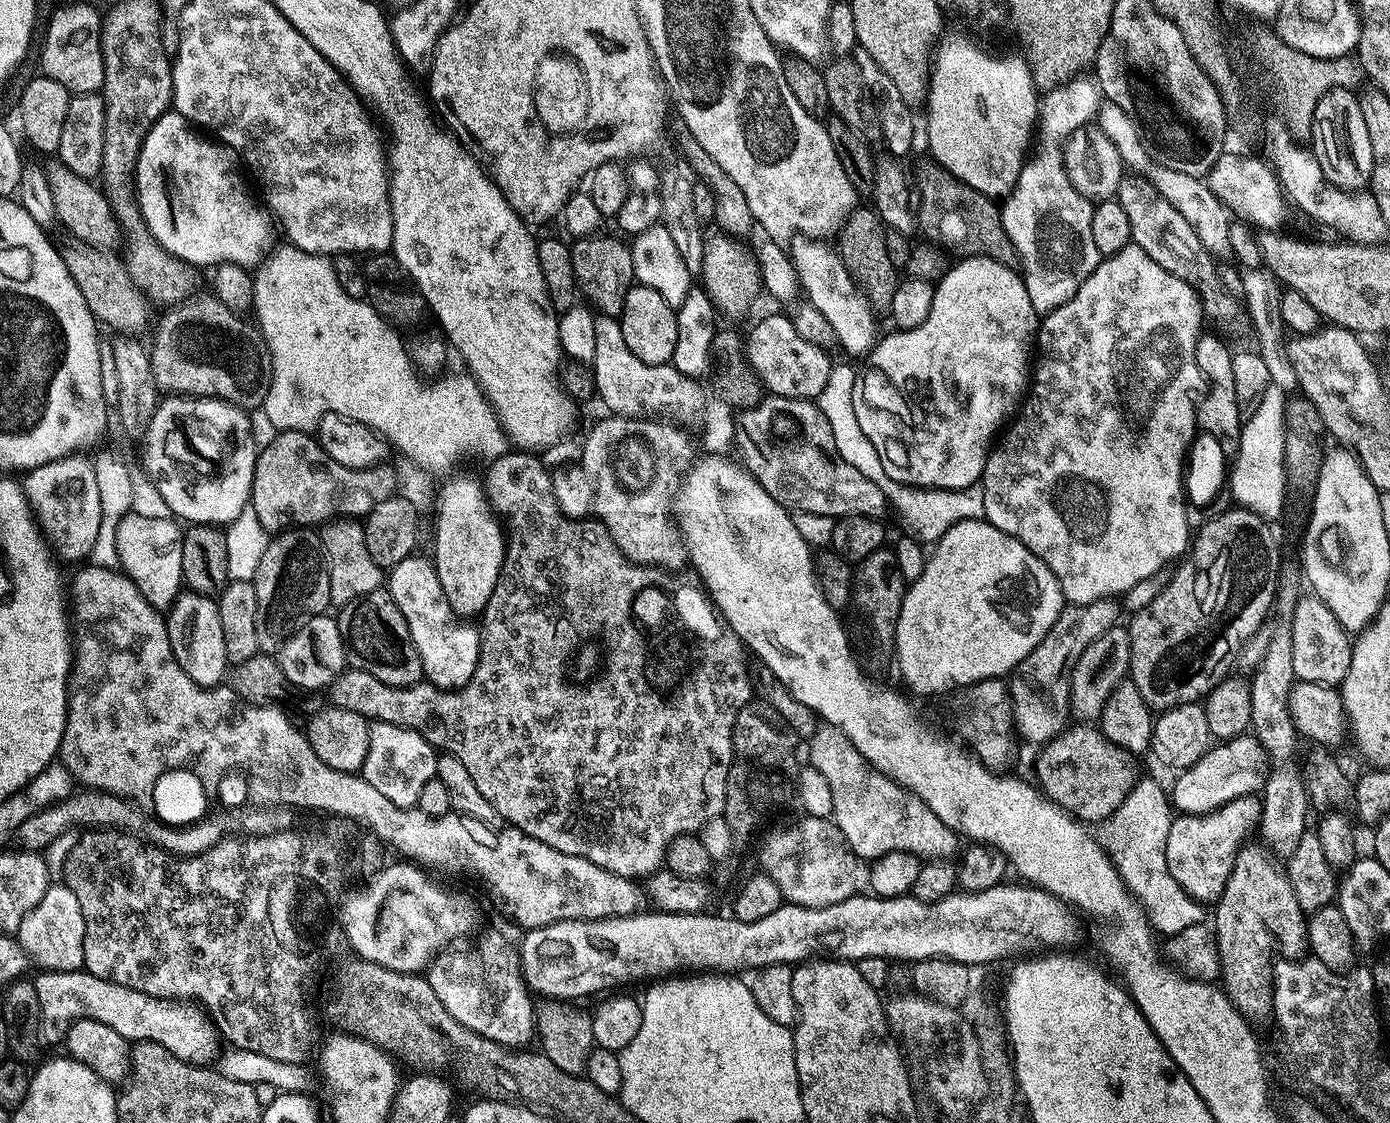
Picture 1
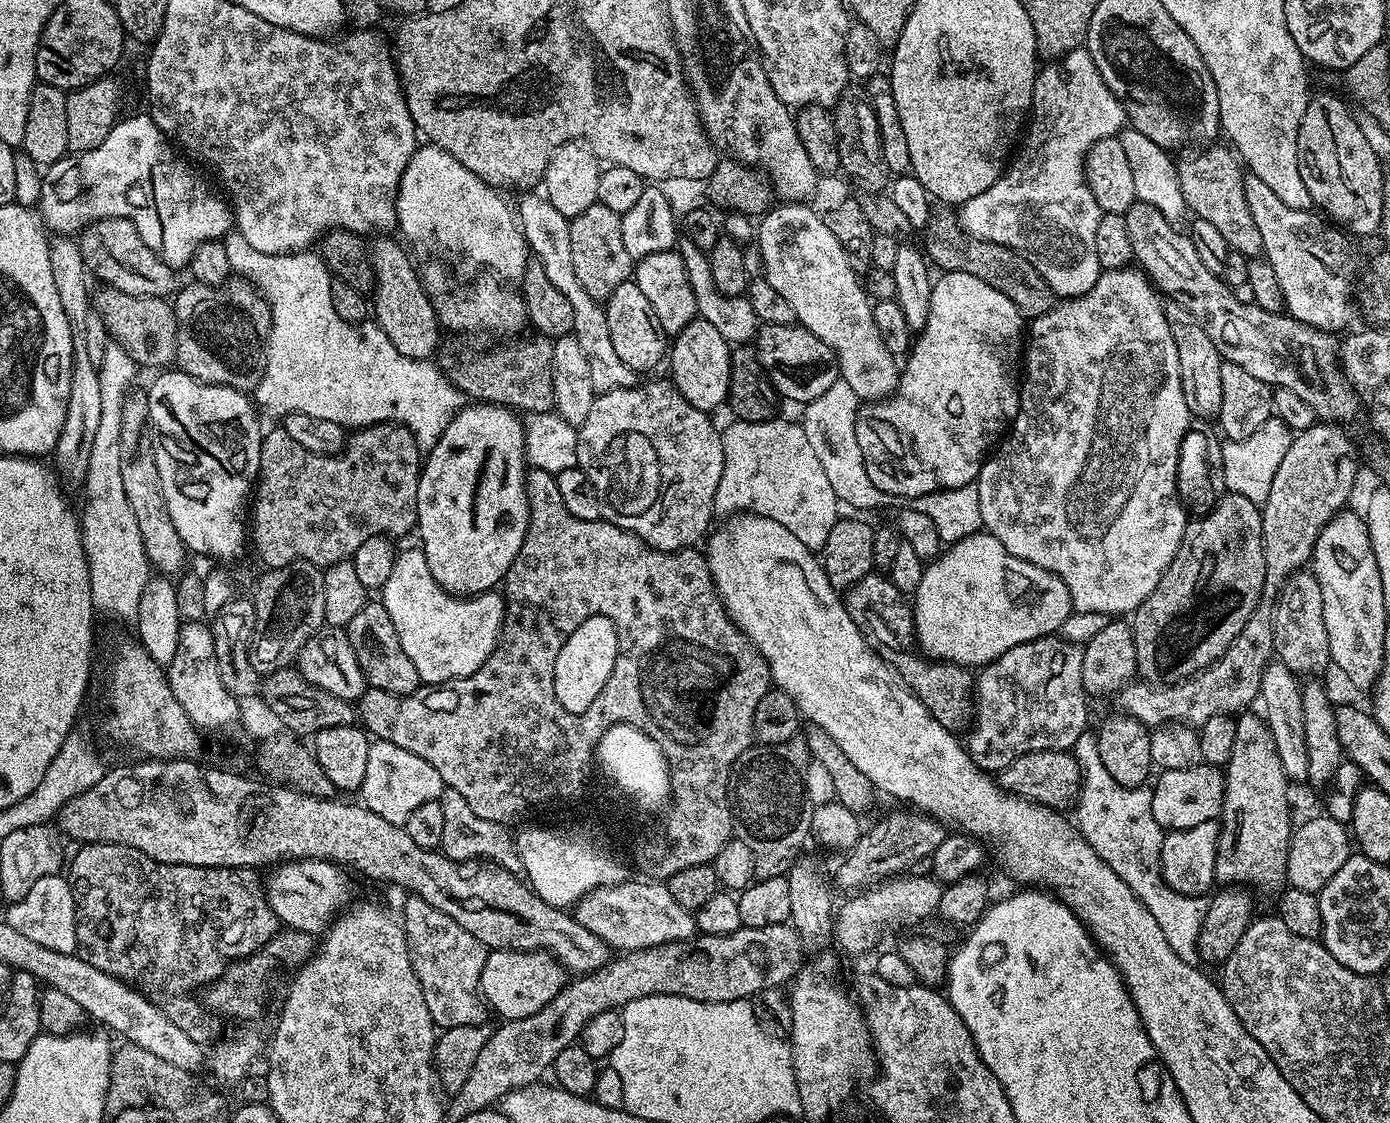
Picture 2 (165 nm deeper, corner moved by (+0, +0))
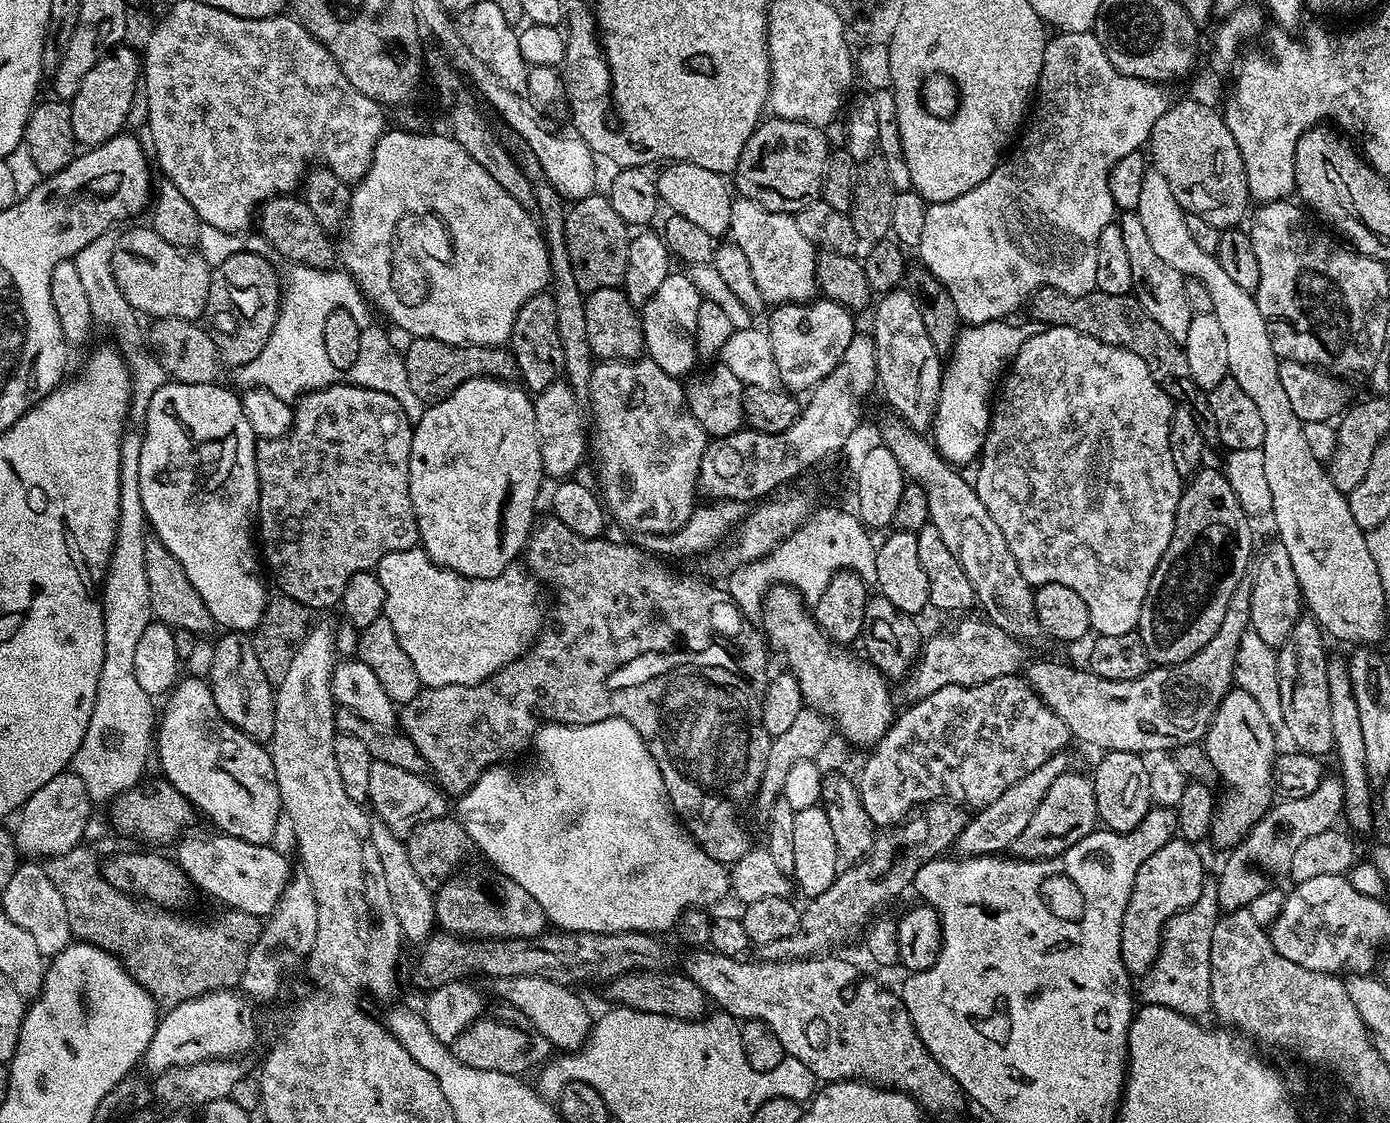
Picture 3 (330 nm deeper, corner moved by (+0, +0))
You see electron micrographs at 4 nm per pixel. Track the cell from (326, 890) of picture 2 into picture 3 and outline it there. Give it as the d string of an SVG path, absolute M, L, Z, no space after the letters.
M184 834L179 837L178 843L175 845L176 853L174 853L174 859L177 864L180 865L180 868L183 869L185 873L187 873L191 883L193 885L200 884L201 888L210 896L213 896L216 900L221 900L224 903L224 906L227 906L229 909L245 912L246 914L250 914L251 916L259 916L261 918L267 917L269 913L272 912L273 908L276 907L276 904L280 901L280 896L284 892L284 888L287 886L288 881L290 879L290 869L288 870L288 860L283 856L282 853L279 852L278 849L272 848L273 846L269 846L268 844L251 844L250 842L246 842L242 838L238 838L237 836L230 836L227 834L215 834L216 836L208 836L203 840L200 836L188 836L192 834Z

